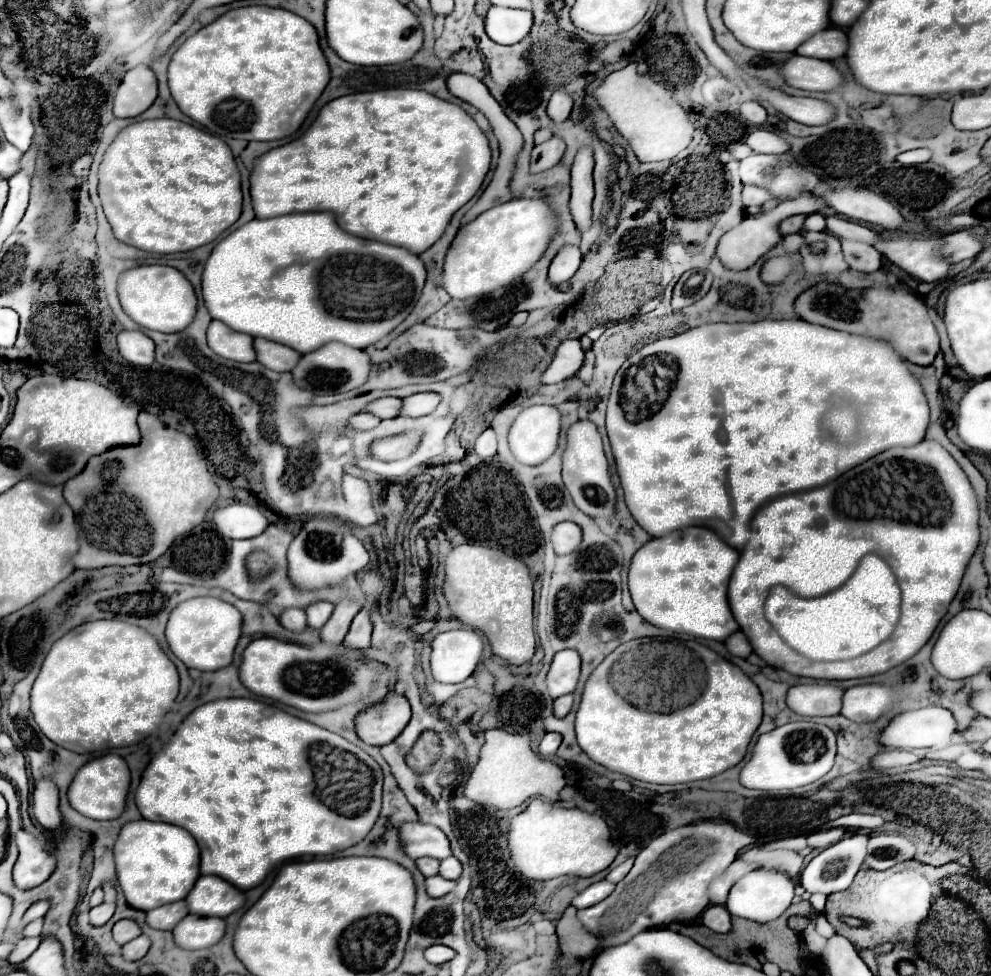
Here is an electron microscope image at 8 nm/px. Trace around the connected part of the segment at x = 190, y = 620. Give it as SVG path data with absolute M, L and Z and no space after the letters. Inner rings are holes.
M211 596L191 598L191 600L181 602L171 612L165 636L167 636L171 652L187 668L219 670L219 668L229 666L233 660L233 650L241 636L241 614L235 606L231 606L219 598L211 598ZM195 662L201 662L201 664L195 666Z

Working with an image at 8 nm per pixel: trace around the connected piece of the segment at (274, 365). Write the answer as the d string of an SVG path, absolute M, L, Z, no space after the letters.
M255 338L253 348L257 354L257 362L273 372L291 372L301 358L301 354L291 350L289 346L283 346L265 338Z

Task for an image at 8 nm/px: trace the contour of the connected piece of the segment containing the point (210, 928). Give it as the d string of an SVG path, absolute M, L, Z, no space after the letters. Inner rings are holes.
M187 914L173 930L173 940L179 948L195 950L193 946L209 948L217 944L225 934L223 918L201 918Z

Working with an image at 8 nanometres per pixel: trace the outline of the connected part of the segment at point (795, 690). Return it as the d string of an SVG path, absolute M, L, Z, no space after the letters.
M797 684L789 688L785 704L801 716L835 716L841 710L843 690L833 684Z

